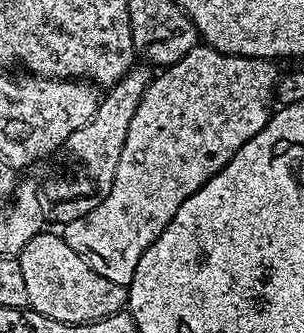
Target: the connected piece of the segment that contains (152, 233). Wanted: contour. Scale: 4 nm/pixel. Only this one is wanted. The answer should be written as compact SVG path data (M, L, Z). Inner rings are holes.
M196 45L188 55L181 57L181 61L177 61L172 67L160 70L152 78L151 84L147 86L141 97L141 105L137 105L137 113L133 113L133 121L129 121L129 133L125 137L125 149L121 149L121 161L117 161L117 177L113 177L113 189L109 189L109 193L102 196L98 205L89 213L85 213L85 217L77 217L77 221L66 224L61 231L69 249L73 249L73 253L77 253L77 257L81 257L81 261L85 261L85 265L89 265L89 269L101 273L101 277L109 277L109 281L113 281L122 287L131 284L133 273L137 269L137 261L141 261L145 249L149 249L149 245L153 245L153 241L157 241L157 237L161 237L163 230L173 221L177 209L181 209L181 205L185 205L188 197L197 193L197 189L201 189L201 185L205 185L214 175L217 175L219 170L249 140L257 137L257 133L261 133L261 129L265 129L265 125L271 120L273 100L276 98L276 84L281 76L280 69L275 68L273 64L274 62L271 59L226 55L212 47Z

